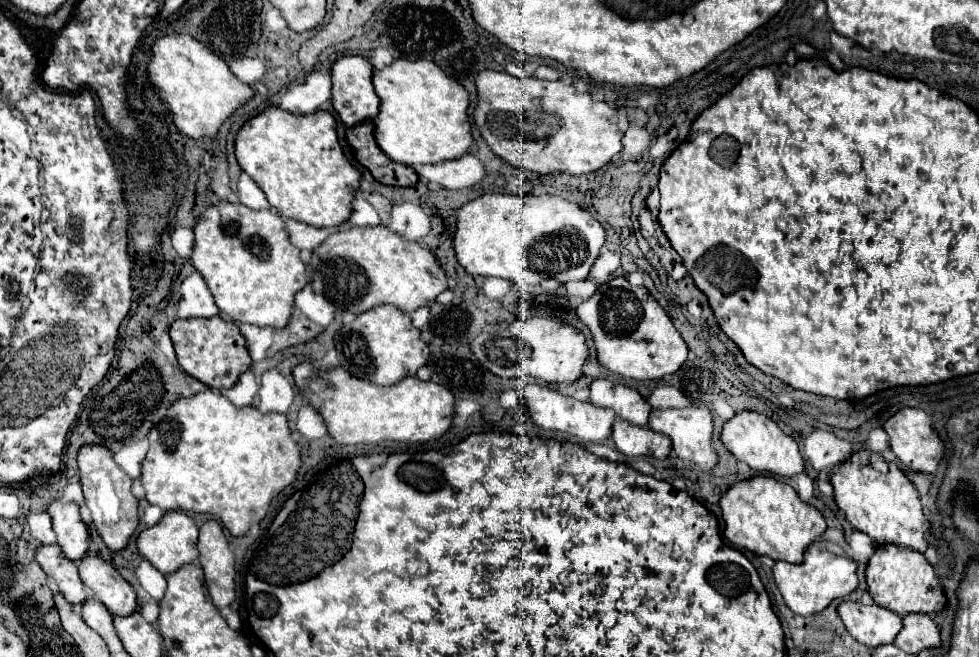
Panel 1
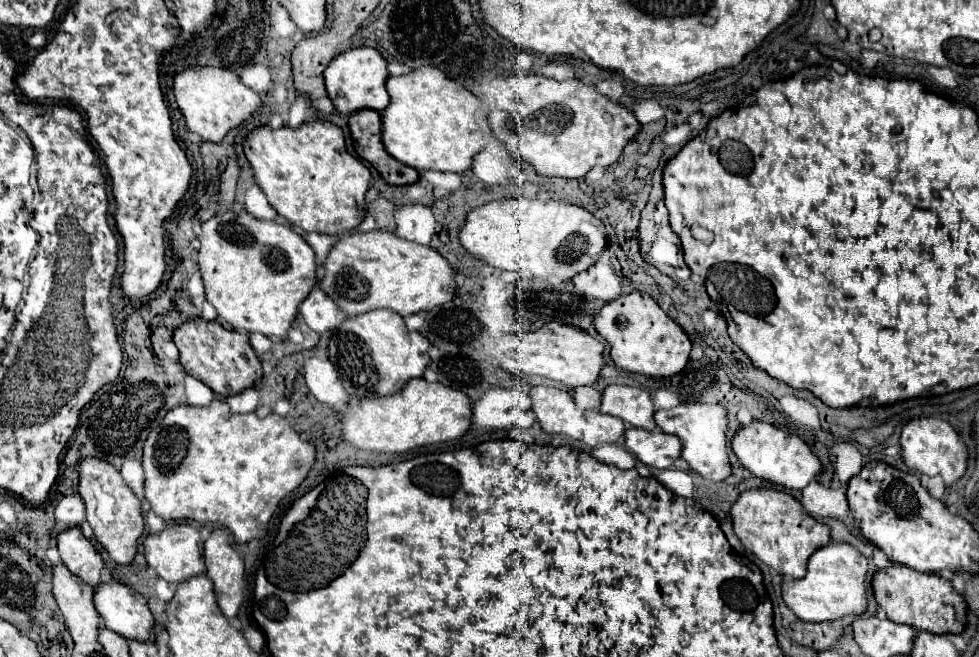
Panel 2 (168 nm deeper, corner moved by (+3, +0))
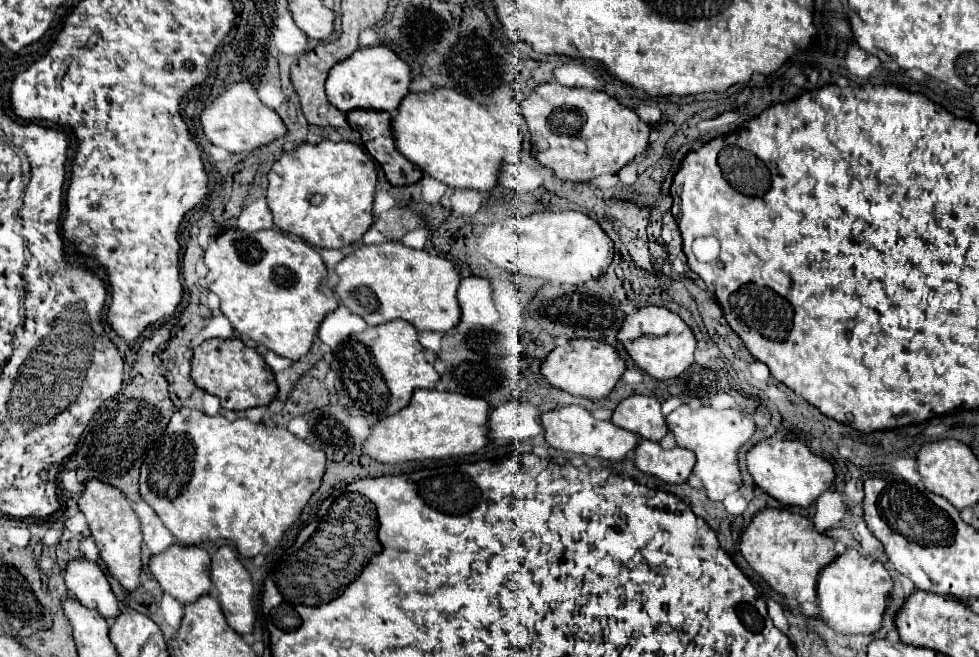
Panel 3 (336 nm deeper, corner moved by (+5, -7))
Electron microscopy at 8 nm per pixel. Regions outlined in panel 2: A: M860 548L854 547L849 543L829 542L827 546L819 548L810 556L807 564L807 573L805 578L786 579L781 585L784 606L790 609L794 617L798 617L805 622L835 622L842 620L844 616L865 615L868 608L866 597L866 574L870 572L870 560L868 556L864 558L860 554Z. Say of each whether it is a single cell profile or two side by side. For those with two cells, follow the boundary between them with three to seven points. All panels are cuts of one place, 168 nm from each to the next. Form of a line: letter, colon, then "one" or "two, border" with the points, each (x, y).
A: one

